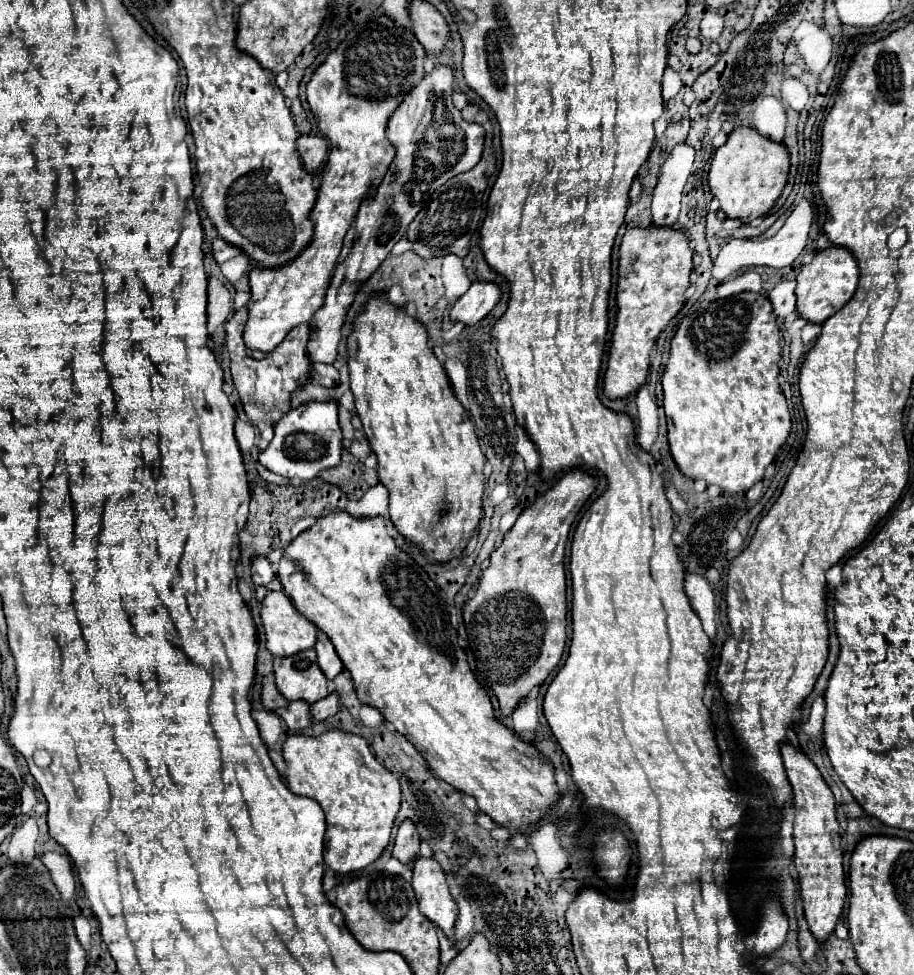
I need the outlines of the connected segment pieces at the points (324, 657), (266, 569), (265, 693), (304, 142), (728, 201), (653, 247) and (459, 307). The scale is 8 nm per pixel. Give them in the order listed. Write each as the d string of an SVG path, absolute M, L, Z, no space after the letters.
M320 630L316 634L316 646L314 646L314 650L318 654L318 666L322 668L322 672L326 674L328 680L334 680L342 672L344 666L342 666L342 660L338 658L330 638L324 632L320 632Z
M256 556L252 560L252 580L256 586L266 586L274 578L274 570L266 556Z
M264 678L260 700L262 700L266 710L274 710L274 708L280 708L280 706L288 704L288 700L278 692L278 688L274 684L274 678Z
M302 134L298 138L298 152L300 152L300 158L302 158L306 170L312 172L324 164L326 154L328 154L328 144L318 134Z
M738 128L730 134L728 142L716 150L710 164L708 184L714 198L720 200L720 208L726 218L750 222L754 218L766 216L772 210L788 182L788 172L790 154L784 144L764 138L752 128Z
M632 228L624 234L618 260L616 324L610 338L608 364L602 392L606 398L628 398L646 384L650 350L658 334L684 306L684 292L690 286L692 250L682 230L674 228Z
M476 280L468 288L468 292L462 294L458 302L452 306L450 318L452 322L464 322L466 326L476 324L498 304L500 296L502 296L502 290L498 284Z

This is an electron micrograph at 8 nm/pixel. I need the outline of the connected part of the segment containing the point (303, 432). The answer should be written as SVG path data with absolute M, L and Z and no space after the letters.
M306 402L280 418L274 426L274 438L268 448L258 456L260 464L274 474L286 476L290 480L312 480L318 472L334 468L340 462L342 454L342 432L338 426L338 402Z

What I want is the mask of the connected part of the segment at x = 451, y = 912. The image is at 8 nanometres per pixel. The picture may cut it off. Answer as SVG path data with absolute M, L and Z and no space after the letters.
M416 858L414 866L412 888L416 892L418 904L422 914L436 924L448 940L456 942L454 938L454 924L458 918L458 904L450 894L446 884L446 874L440 868L436 858Z

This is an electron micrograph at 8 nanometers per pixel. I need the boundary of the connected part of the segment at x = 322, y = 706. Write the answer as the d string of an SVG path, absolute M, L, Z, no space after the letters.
M336 692L328 694L328 698L322 698L320 702L316 702L316 704L310 706L312 720L314 720L314 722L320 722L320 720L326 720L326 718L334 716L334 714L338 712L338 706L340 706L338 694L336 694Z

